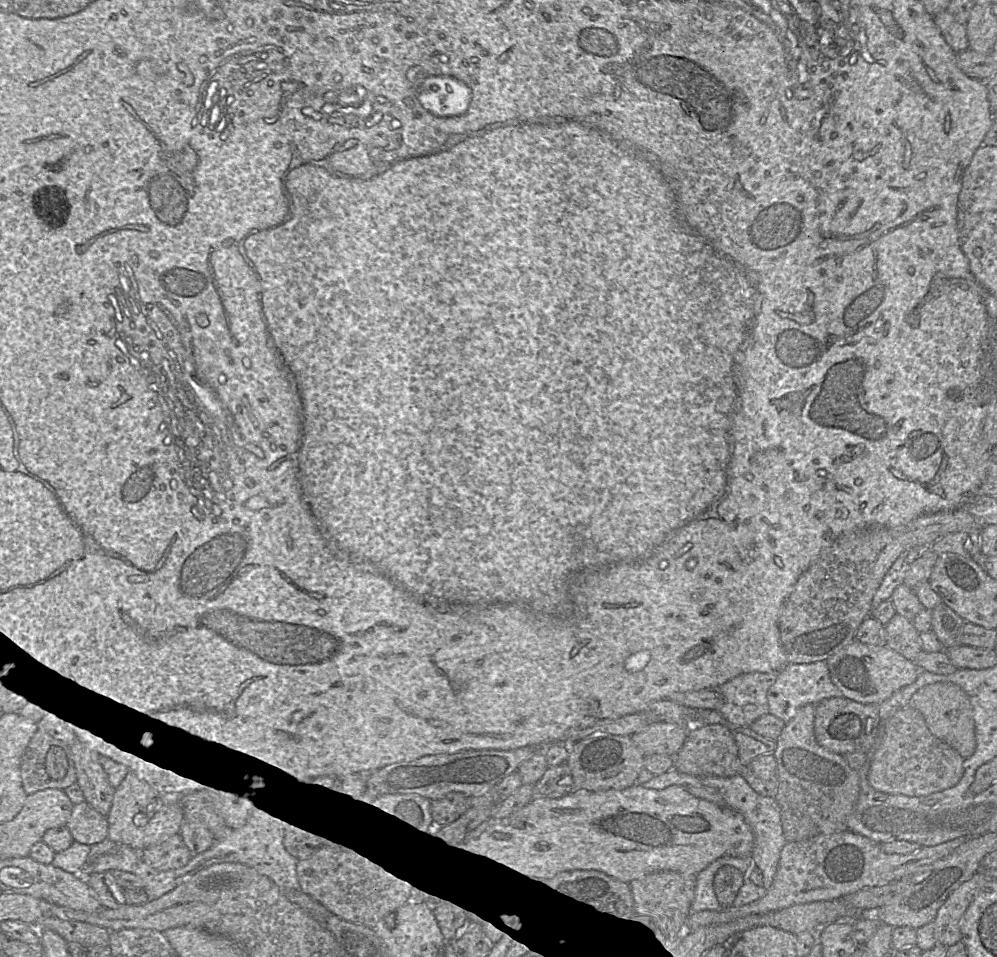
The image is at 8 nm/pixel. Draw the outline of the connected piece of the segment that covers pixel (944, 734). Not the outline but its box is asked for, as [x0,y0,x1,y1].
[909,682,975,759]

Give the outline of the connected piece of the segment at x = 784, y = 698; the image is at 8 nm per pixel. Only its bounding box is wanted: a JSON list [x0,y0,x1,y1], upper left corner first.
[767,661,842,723]

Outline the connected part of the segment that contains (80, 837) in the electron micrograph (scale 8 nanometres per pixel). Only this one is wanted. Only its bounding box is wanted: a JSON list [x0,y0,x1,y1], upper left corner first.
[65,801,108,846]

